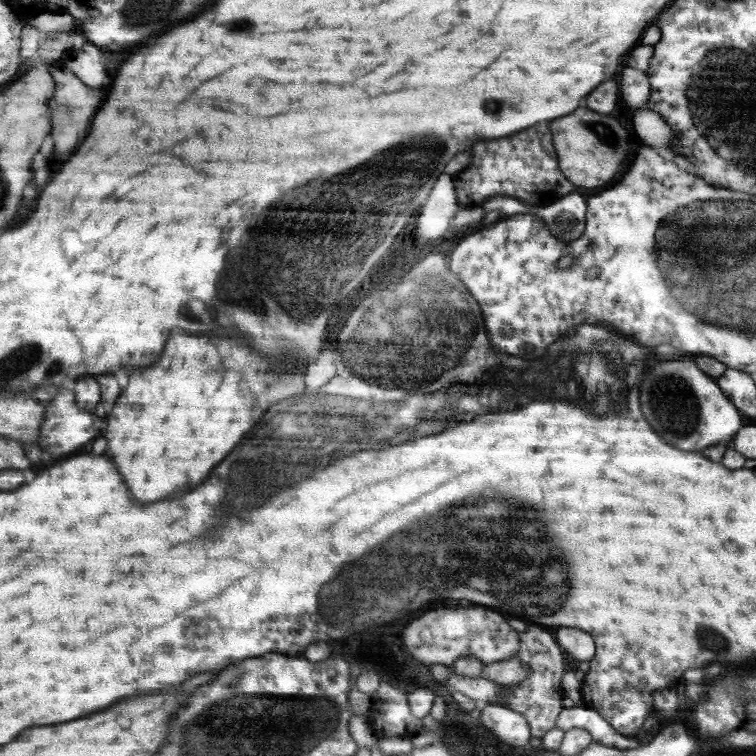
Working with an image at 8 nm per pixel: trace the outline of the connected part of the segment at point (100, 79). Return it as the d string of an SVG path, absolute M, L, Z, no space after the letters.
M86 42L81 49L68 51L62 63L92 88L114 82L104 62L104 50L92 42Z

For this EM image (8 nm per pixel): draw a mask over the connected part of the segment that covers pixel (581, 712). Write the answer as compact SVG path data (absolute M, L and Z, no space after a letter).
M575 704L573 707L562 710L556 727L565 732L574 728L586 730L592 735L593 741L602 746L618 750L638 748L636 740L616 732L602 715L582 704Z

